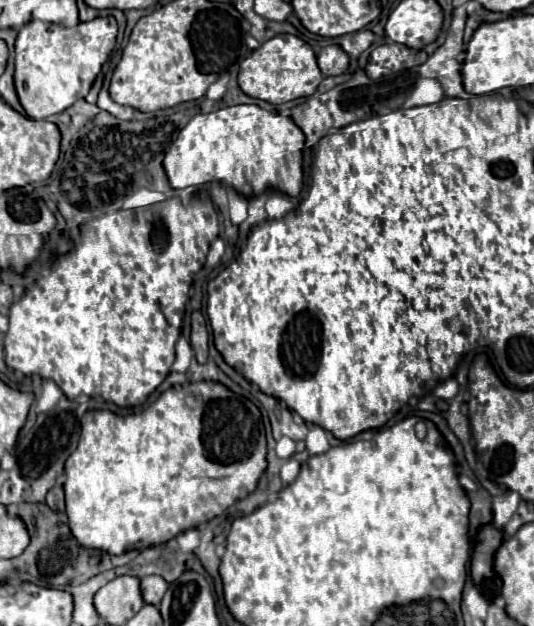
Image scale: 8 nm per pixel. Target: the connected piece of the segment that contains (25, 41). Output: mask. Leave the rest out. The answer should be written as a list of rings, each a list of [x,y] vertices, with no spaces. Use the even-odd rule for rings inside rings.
[[[98,17],[76,27],[60,27],[30,21],[18,31],[16,39],[16,93],[30,119],[46,119],[66,111],[78,99],[84,99],[98,77],[102,63],[116,45],[118,25],[114,17]]]

